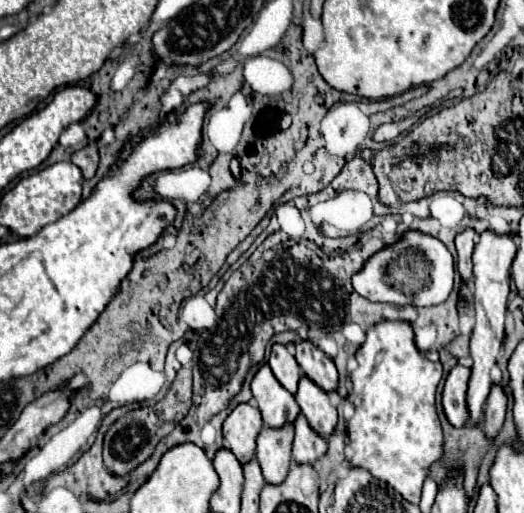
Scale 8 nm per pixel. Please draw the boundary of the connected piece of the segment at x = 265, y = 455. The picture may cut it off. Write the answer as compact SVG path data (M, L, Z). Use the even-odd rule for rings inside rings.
M287 422L279 428L263 426L257 436L257 460L263 470L263 478L269 484L281 484L289 472L293 444L293 424Z

